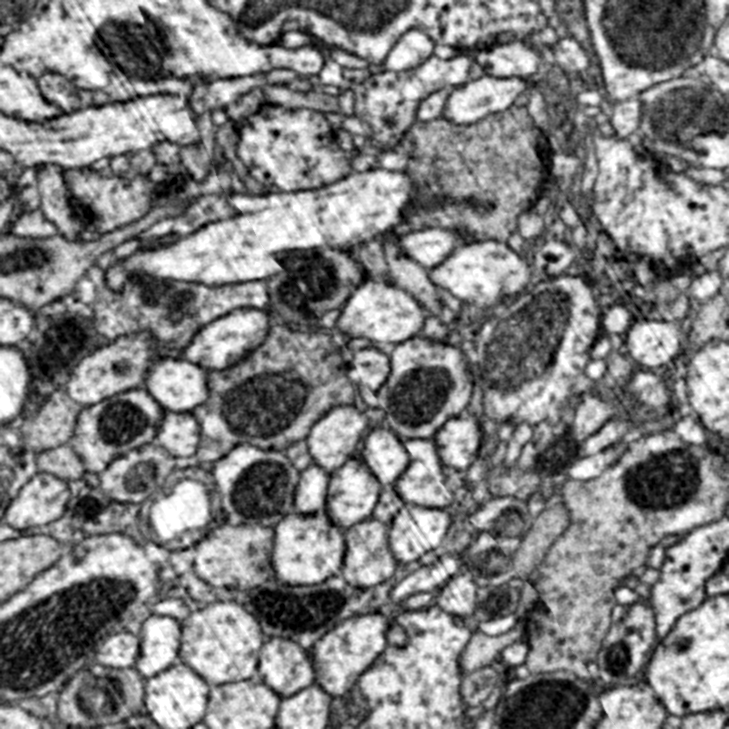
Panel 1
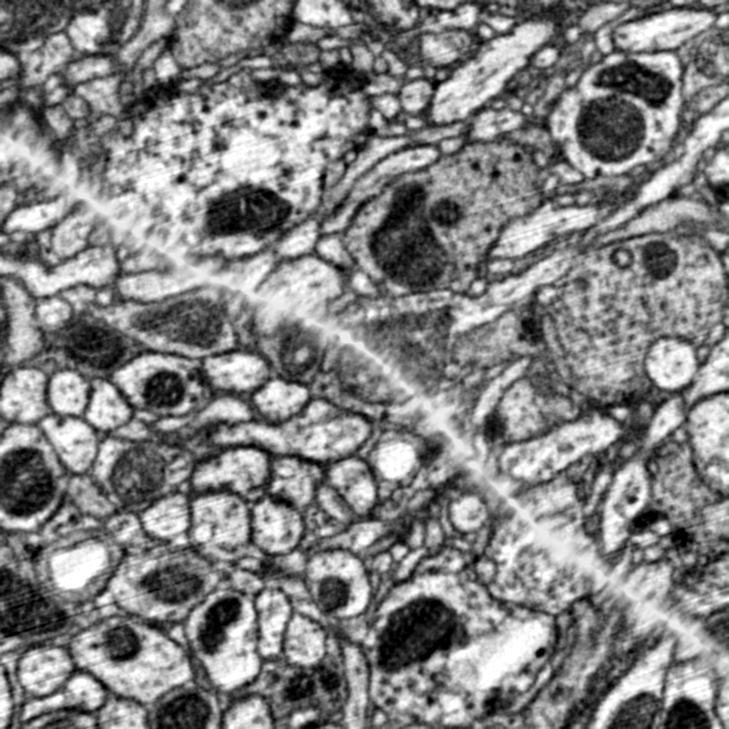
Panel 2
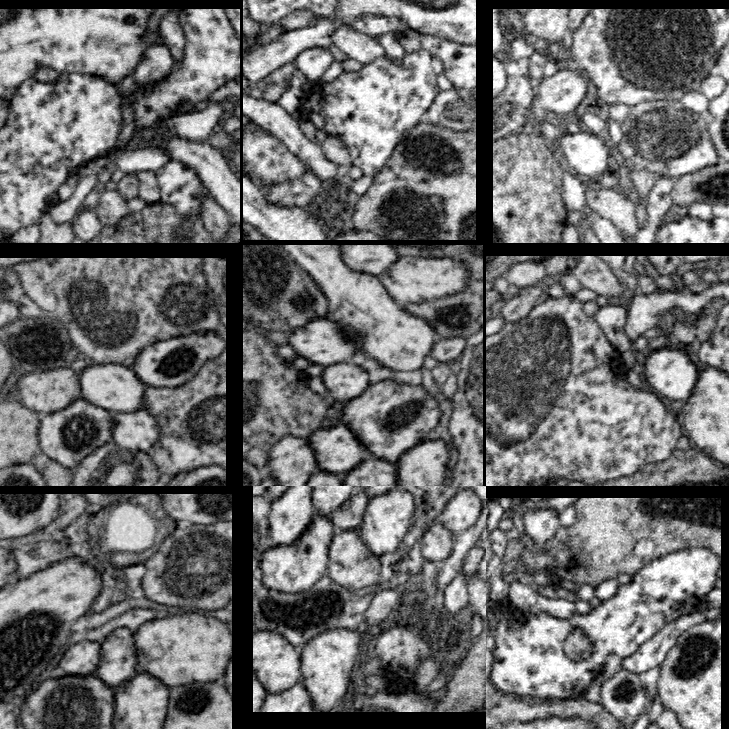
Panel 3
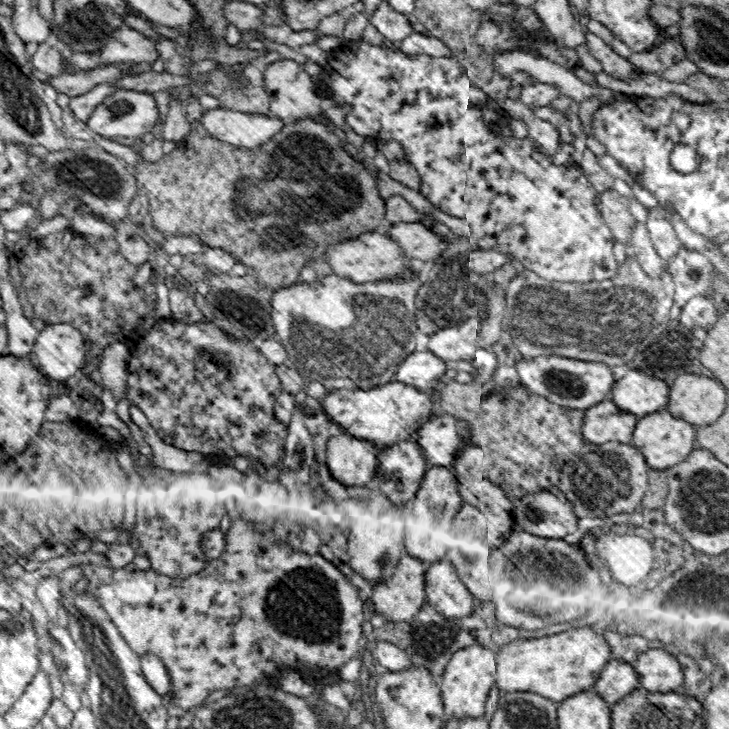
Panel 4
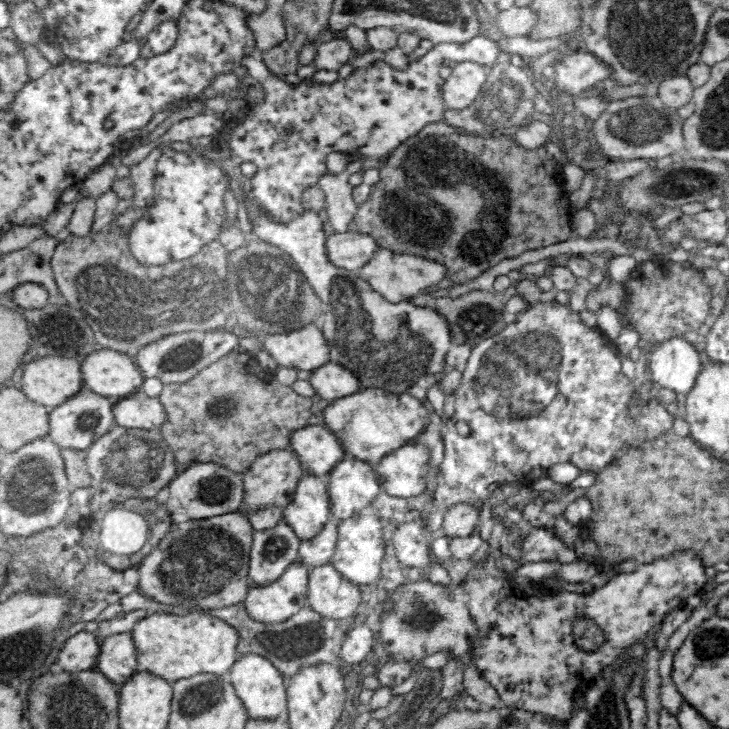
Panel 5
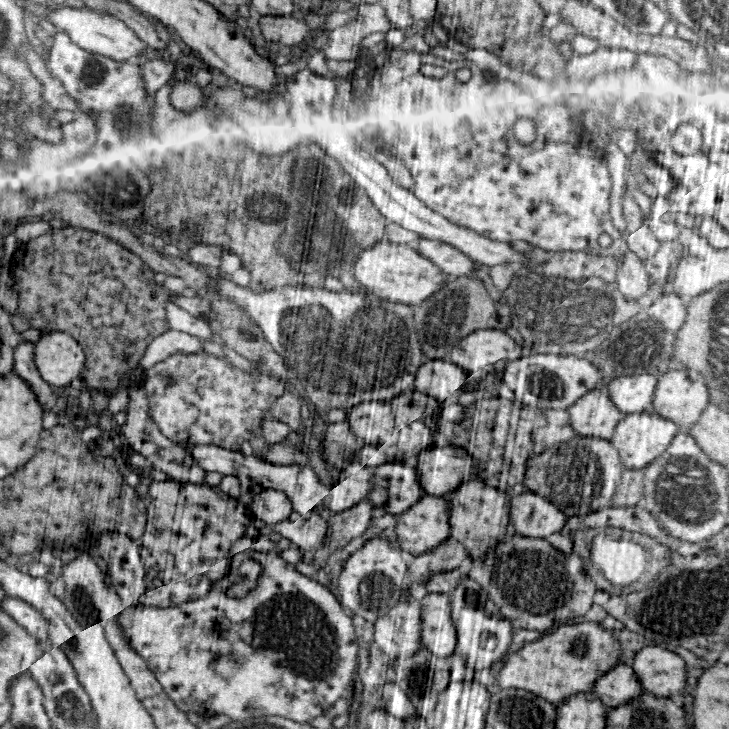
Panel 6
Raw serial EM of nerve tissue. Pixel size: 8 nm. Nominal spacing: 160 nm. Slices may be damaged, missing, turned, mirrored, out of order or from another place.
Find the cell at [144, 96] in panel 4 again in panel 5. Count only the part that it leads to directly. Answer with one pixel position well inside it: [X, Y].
[640, 127]

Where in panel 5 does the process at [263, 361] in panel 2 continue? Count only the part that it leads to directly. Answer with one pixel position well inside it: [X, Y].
[307, 348]

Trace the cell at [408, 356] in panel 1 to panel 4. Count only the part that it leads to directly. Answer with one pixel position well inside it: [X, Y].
[386, 414]

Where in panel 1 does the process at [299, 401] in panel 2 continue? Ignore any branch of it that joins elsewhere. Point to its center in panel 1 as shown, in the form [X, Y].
[370, 367]

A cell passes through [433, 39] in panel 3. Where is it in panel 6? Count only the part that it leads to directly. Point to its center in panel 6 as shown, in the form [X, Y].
[309, 99]

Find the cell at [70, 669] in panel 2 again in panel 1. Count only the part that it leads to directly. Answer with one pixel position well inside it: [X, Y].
[122, 650]

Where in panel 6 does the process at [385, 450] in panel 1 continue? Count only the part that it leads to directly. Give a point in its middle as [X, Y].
[439, 468]

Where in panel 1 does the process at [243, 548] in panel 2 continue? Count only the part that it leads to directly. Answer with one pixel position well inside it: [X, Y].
[333, 440]

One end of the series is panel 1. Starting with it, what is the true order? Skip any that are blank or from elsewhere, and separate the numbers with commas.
1, 3, 5, 4, 6, 2

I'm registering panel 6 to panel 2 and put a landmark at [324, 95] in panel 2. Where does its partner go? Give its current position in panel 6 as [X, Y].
[417, 92]

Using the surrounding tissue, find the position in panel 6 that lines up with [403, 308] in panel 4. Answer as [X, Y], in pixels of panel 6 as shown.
[403, 315]

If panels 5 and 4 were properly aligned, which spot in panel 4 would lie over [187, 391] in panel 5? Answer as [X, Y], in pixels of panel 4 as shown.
[547, 407]

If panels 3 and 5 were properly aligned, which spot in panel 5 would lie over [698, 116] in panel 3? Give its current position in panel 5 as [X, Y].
[692, 107]

